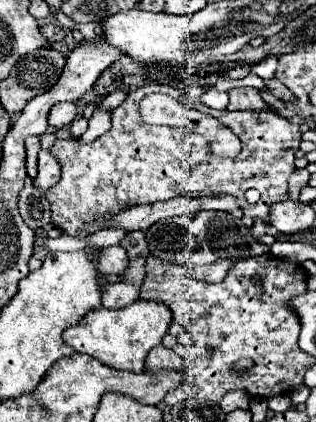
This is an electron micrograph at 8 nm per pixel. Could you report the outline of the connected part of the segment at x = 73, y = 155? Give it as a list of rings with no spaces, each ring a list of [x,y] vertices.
[[[144,85],[136,91],[132,91],[126,101],[116,107],[112,111],[112,129],[98,137],[92,143],[80,143],[80,139],[58,139],[52,147],[50,153],[52,157],[60,163],[62,167],[62,175],[60,181],[48,189],[44,195],[50,201],[50,211],[52,211],[52,227],[56,227],[60,233],[70,235],[70,237],[78,237],[80,233],[96,233],[100,229],[104,229],[102,221],[112,219],[112,215],[116,215],[122,209],[130,209],[136,205],[144,205],[144,203],[156,203],[156,201],[168,201],[180,195],[236,195],[236,197],[244,197],[244,193],[248,189],[256,189],[260,191],[260,199],[256,205],[248,205],[246,197],[242,201],[242,209],[244,215],[254,217],[262,217],[268,223],[268,205],[276,203],[278,199],[288,199],[288,177],[292,175],[294,167],[294,159],[296,159],[296,151],[300,145],[300,129],[298,125],[288,123],[284,117],[280,117],[276,111],[216,111],[216,119],[228,127],[234,135],[238,135],[238,139],[242,141],[242,151],[238,153],[236,159],[224,159],[218,157],[210,151],[208,141],[202,139],[196,133],[190,133],[188,127],[156,127],[156,125],[148,125],[142,121],[140,113],[138,113],[138,105],[140,101],[148,95],[154,93],[156,85]]]

